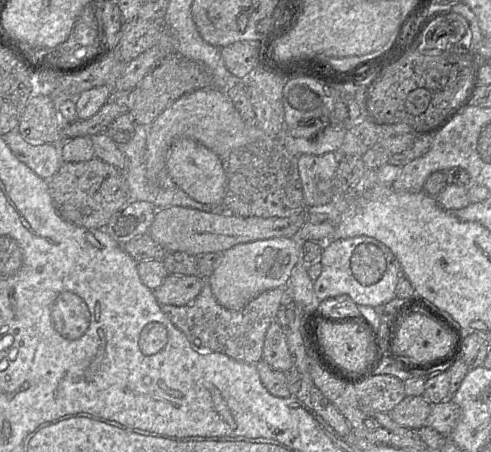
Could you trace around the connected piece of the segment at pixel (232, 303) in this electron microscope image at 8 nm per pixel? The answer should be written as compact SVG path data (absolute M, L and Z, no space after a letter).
M274 237L237 244L222 253L220 263L206 279L217 302L226 309L240 310L260 293L287 286L293 269L301 260L301 244L295 238Z

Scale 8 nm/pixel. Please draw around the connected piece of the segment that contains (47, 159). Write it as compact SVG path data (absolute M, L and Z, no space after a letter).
M17 130L2 137L15 157L44 180L49 180L62 164L60 144L32 145Z

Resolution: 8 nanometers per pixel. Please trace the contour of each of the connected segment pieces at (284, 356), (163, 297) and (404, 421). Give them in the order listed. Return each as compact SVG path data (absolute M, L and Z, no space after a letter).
M276 320L270 324L266 332L262 360L277 371L289 372L293 368L286 336Z
M168 275L153 292L162 306L184 306L199 295L204 284L205 279L198 275Z
M406 396L389 415L394 422L403 427L419 429L426 425L431 409L432 404L423 396Z

